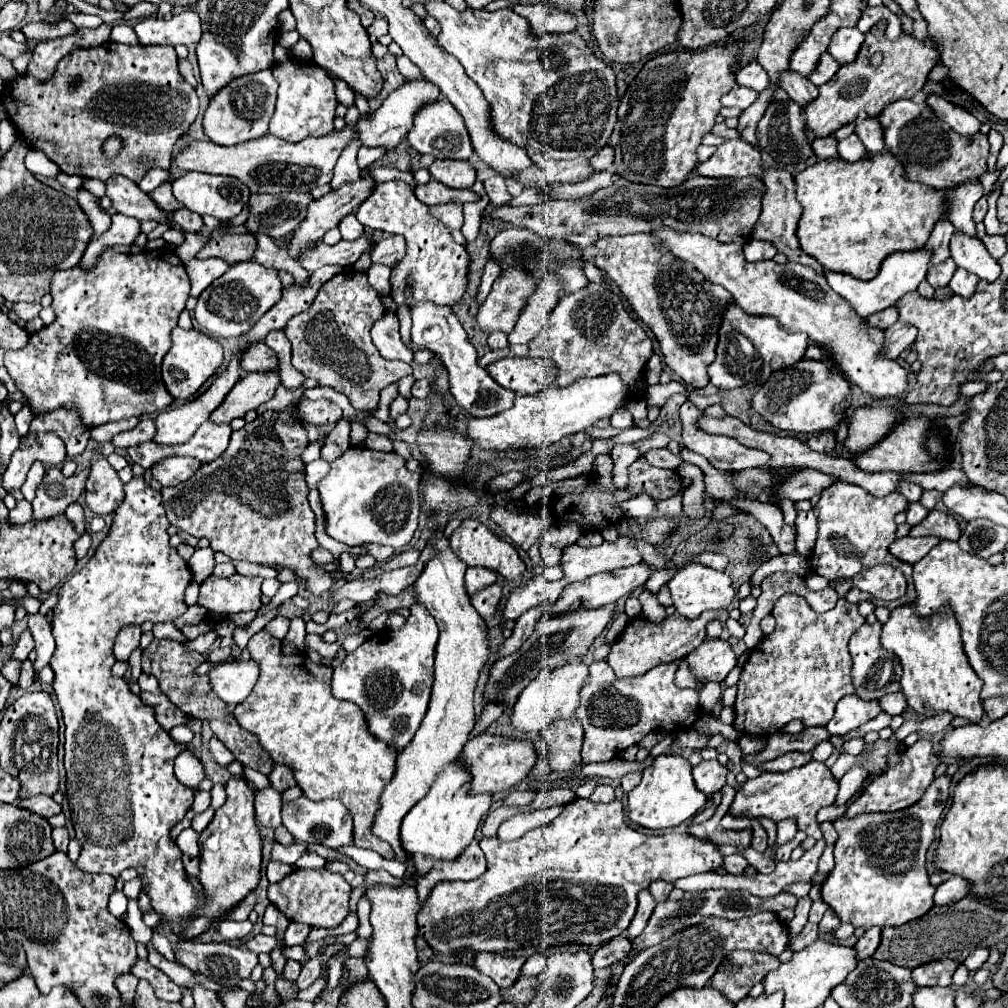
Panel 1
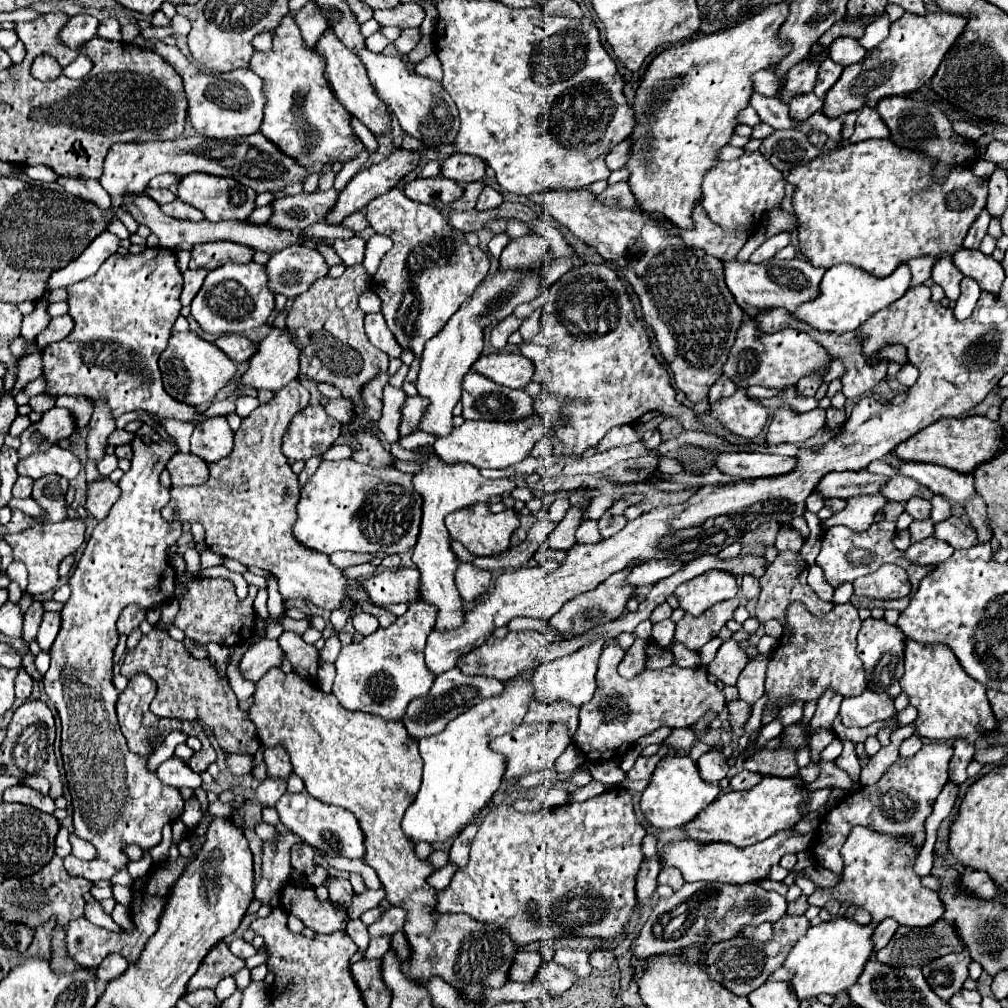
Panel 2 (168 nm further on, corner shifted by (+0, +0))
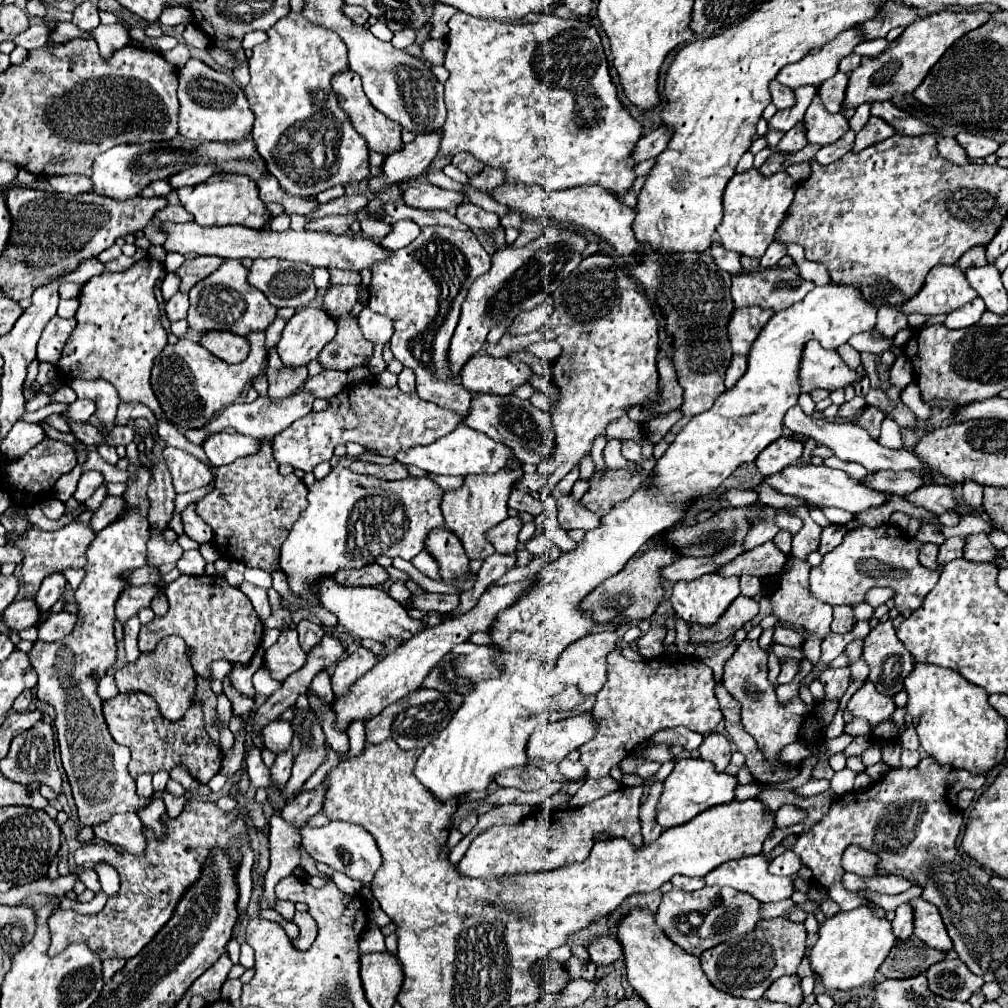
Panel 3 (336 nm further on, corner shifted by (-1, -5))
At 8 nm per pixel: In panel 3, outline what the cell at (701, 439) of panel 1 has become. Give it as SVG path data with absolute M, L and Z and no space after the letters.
M800 464L786 466L780 474L774 474L772 478L764 478L764 482L770 484L772 488L776 488L782 494L804 498L806 502L816 504L820 508L834 506L834 508L840 508L840 510L846 510L846 512L852 512L852 514L868 510L870 506L880 506L884 502L884 498L886 498L886 494L866 488L862 482L852 480L842 470L832 470L832 468L826 468L826 466L814 466L814 464L808 464L808 466L800 466Z

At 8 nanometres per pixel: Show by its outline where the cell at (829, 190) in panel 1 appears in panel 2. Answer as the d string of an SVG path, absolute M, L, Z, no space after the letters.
M869 139L869 141L861 141L861 143L847 143L843 145L841 149L837 151L831 151L831 153L821 153L819 157L815 157L813 161L809 161L807 165L799 165L791 171L791 175L787 177L787 181L795 187L793 191L793 209L795 209L795 215L799 219L799 251L807 257L807 261L815 267L823 267L823 269L829 269L833 265L839 265L839 263L851 263L855 267L861 267L865 269L867 273L875 275L875 277L887 277L891 271L895 271L901 263L909 261L911 257L941 257L941 255L953 255L961 245L963 245L963 239L971 227L971 223L979 217L979 213L985 209L985 203L987 203L987 183L989 183L989 177L975 177L971 173L969 167L963 167L963 165L953 165L953 169L949 171L947 177L943 179L935 179L931 177L931 171L933 171L933 161L929 155L925 153L919 153L919 151L911 151L911 149L903 149L903 147L897 147L891 139Z

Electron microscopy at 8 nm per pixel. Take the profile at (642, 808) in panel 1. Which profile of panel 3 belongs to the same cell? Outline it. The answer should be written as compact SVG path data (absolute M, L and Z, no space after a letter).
M680 758L670 772L670 776L664 780L664 790L656 808L656 820L658 824L668 830L674 826L680 826L684 822L690 822L694 816L704 812L710 806L724 804L734 800L734 788L736 788L736 778L732 774L716 772L714 766L706 760L694 760L694 758Z

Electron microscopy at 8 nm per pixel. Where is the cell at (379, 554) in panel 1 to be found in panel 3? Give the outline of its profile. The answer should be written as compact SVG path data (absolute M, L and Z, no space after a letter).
M396 580L396 582L390 586L388 594L390 594L394 600L398 600L400 604L404 604L404 602L406 602L406 600L404 600L404 596L410 596L410 590L406 588L406 584L404 584L402 580Z

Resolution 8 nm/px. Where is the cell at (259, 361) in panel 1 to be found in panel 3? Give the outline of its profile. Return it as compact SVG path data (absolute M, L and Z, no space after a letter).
M208 332L202 336L200 344L228 364L244 362L244 358L248 358L250 354L250 342L242 336L234 336L228 332Z

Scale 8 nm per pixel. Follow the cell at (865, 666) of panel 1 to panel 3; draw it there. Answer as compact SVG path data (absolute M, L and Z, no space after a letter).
M890 620L874 626L864 638L862 658L870 668L868 680L880 694L890 698L904 688L902 680L914 668L914 658L896 638L896 630Z

